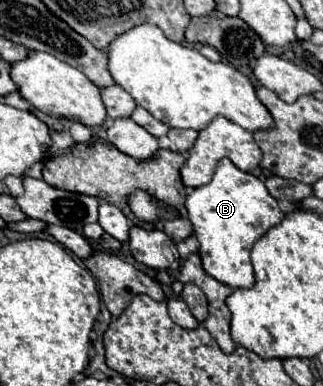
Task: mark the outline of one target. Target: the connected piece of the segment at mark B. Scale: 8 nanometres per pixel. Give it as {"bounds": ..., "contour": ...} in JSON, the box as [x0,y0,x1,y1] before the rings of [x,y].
{"bounds":[185,159,285,289],"contour":[[[221,159],[211,183],[193,189],[185,207],[199,241],[203,271],[233,289],[253,287],[255,273],[251,265],[251,247],[269,231],[269,227],[277,225],[285,217],[263,181],[237,169],[229,159]]]}

